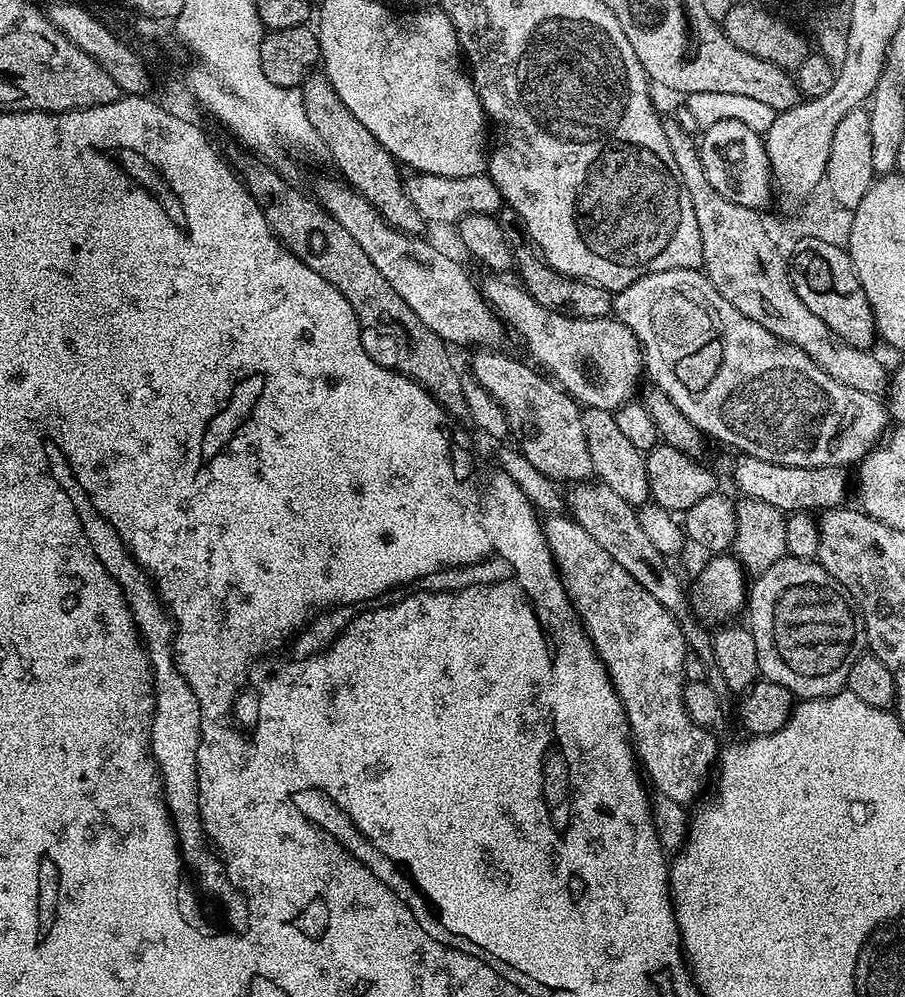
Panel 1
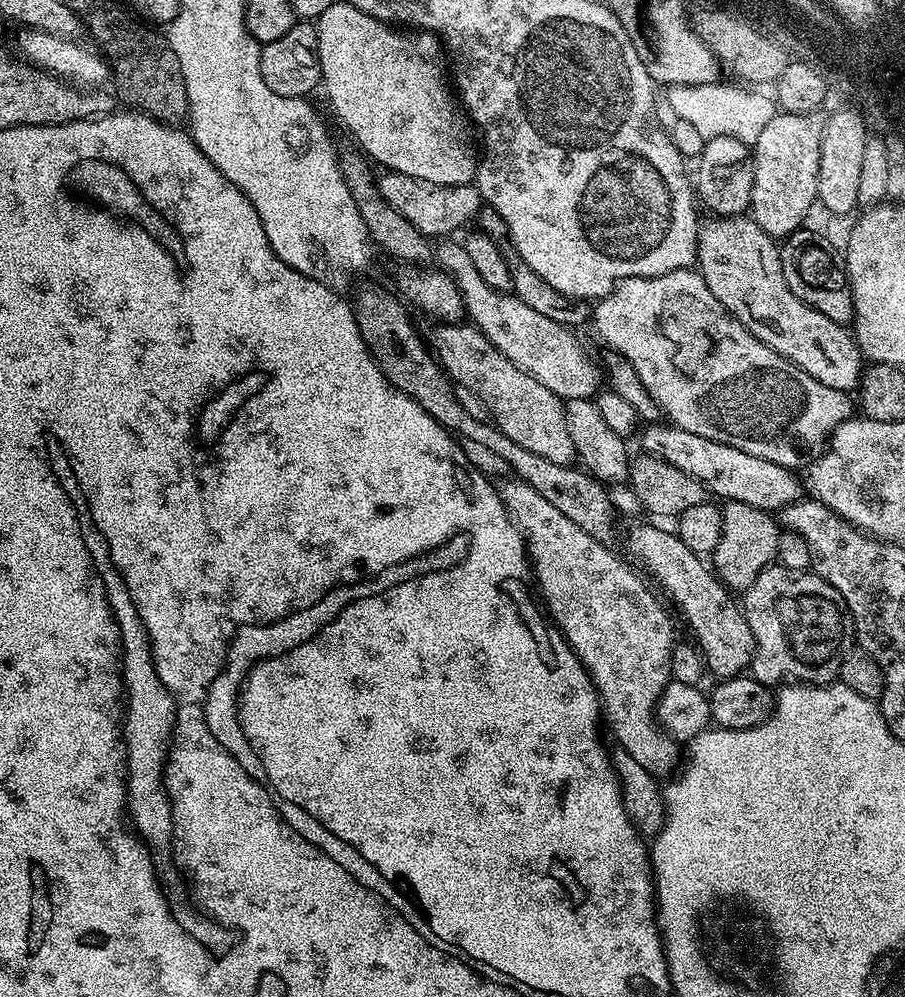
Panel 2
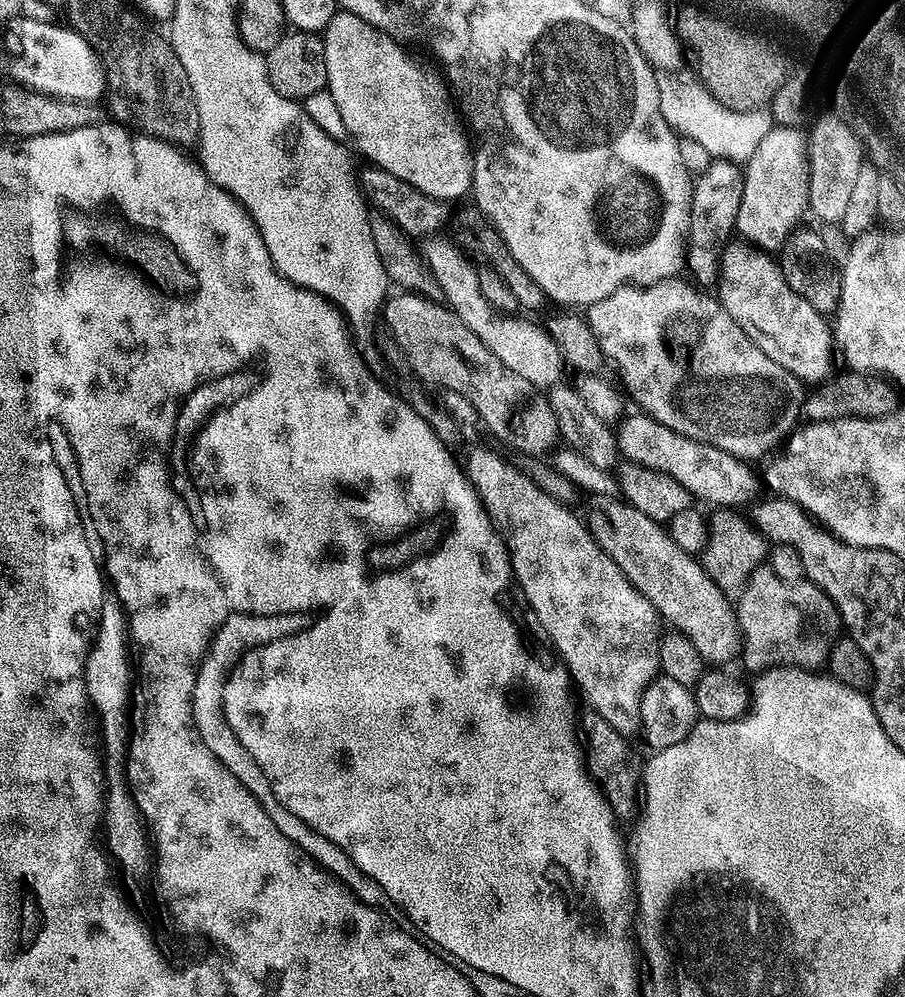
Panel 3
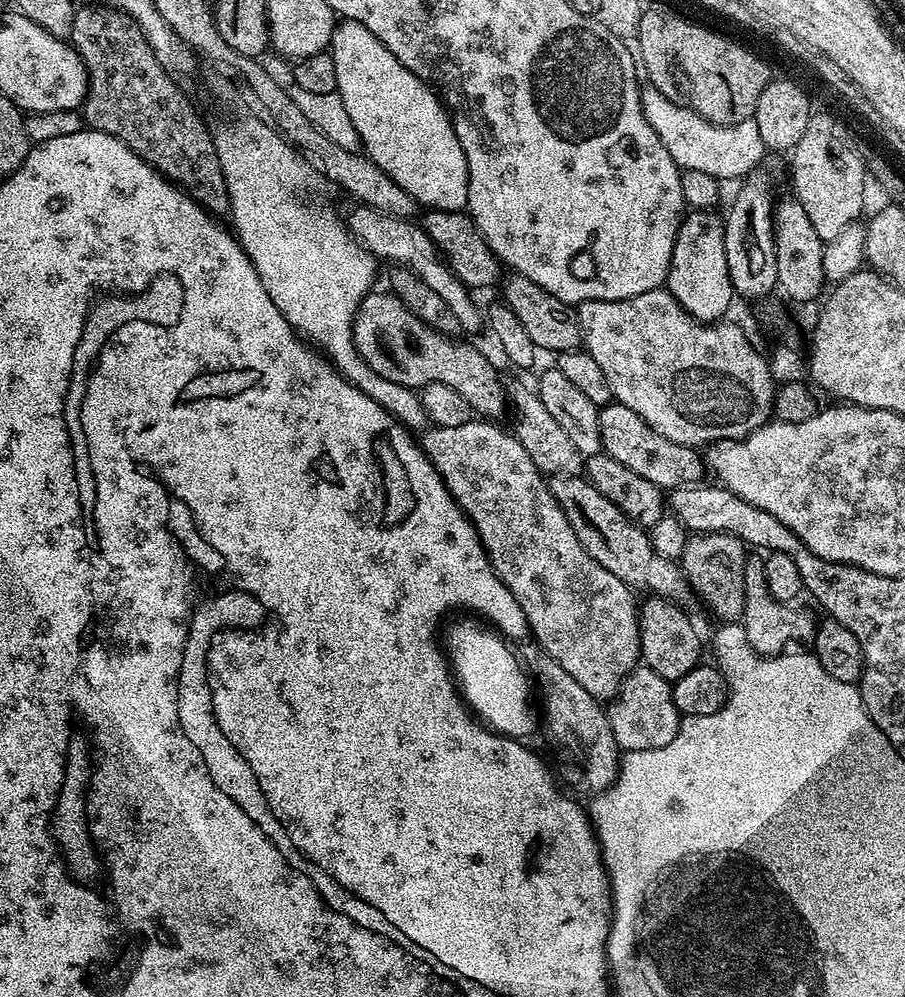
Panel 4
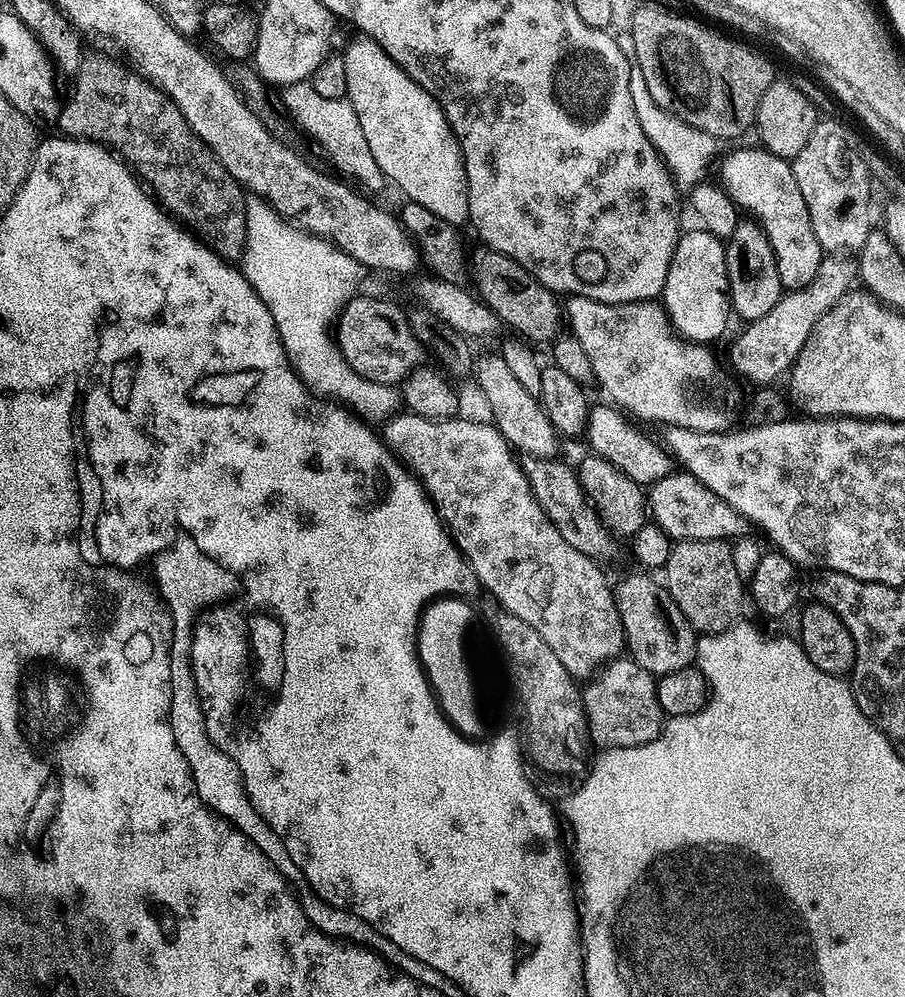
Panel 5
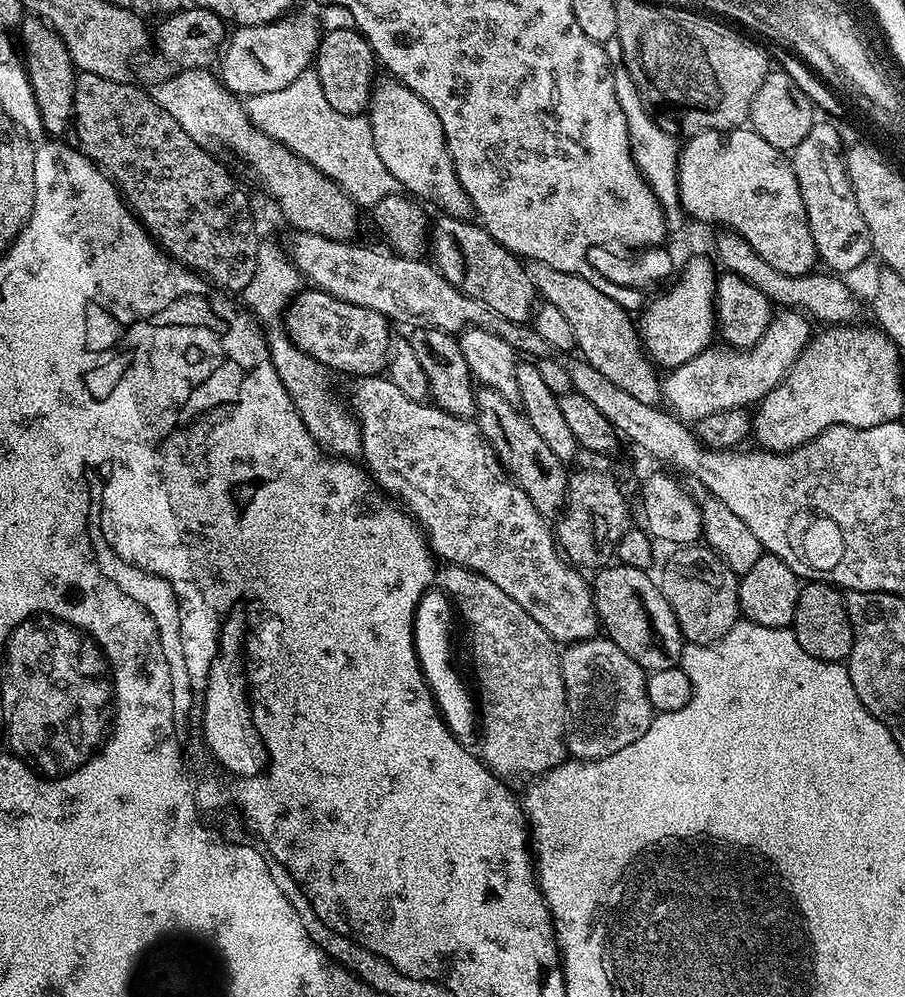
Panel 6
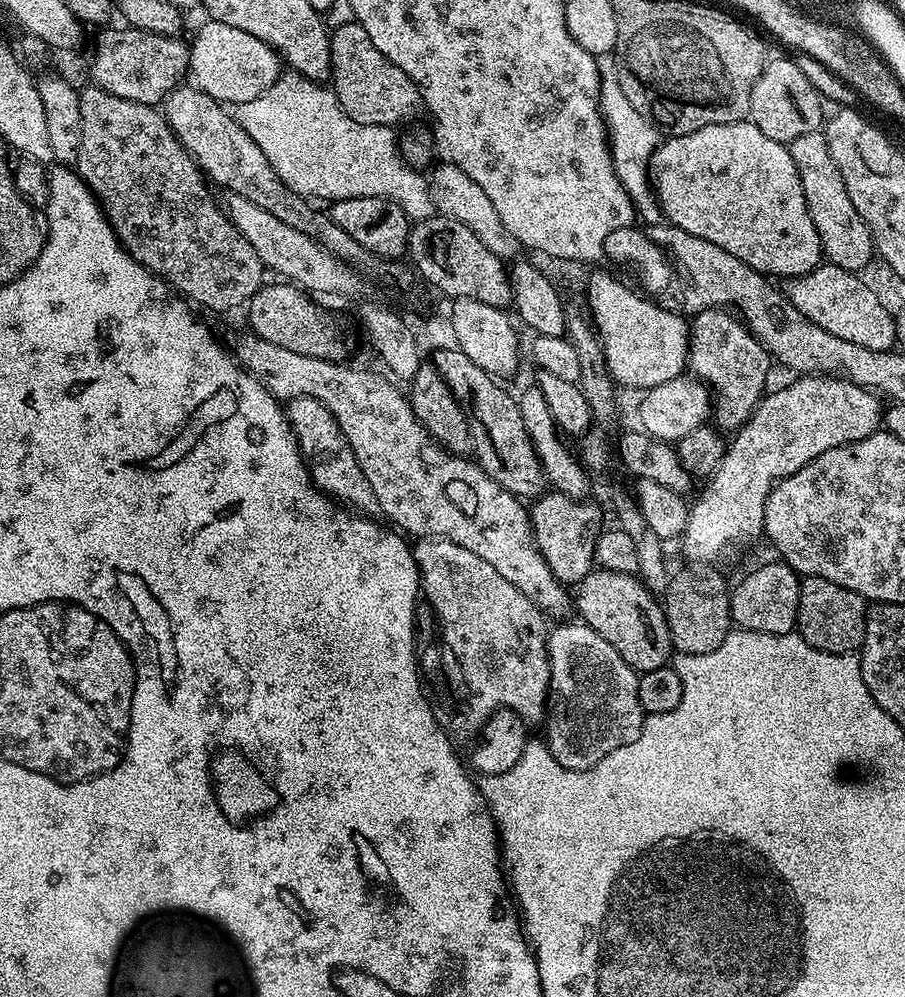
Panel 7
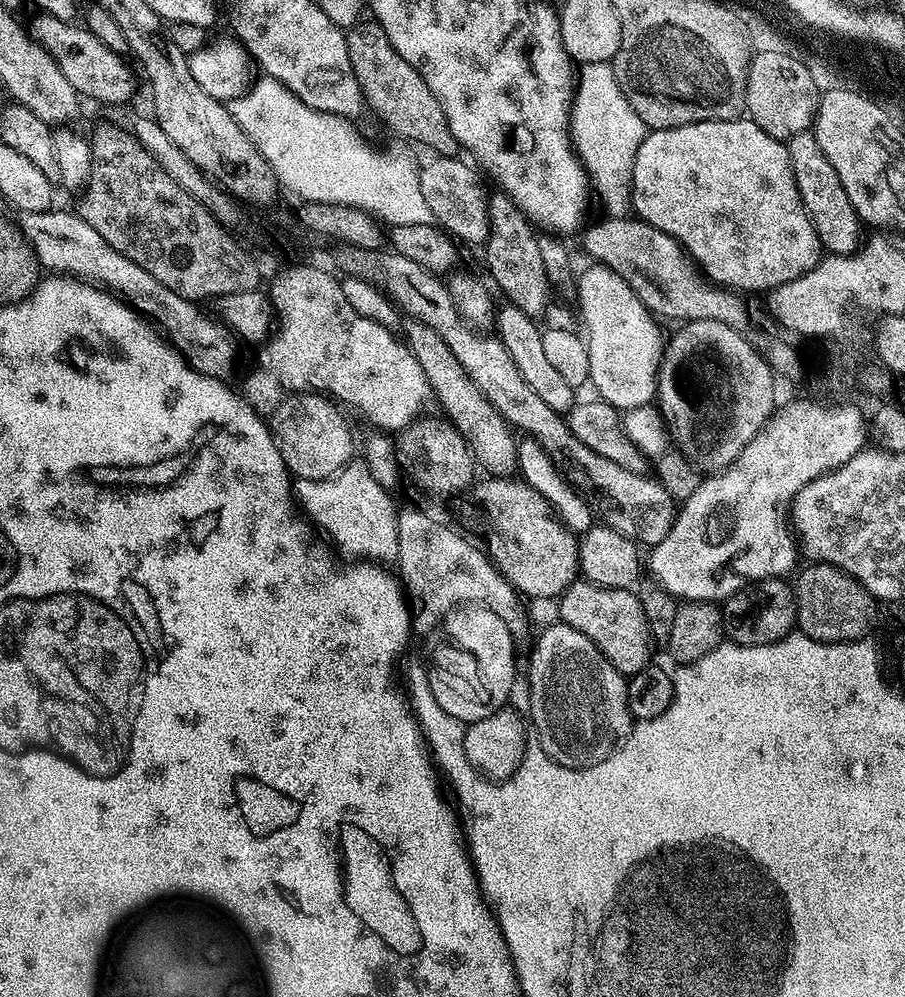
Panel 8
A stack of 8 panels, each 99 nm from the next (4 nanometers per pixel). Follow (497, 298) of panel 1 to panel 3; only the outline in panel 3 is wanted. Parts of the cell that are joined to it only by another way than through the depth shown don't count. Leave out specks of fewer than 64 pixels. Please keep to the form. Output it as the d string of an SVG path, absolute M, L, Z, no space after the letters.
M451 235L421 236L418 240L418 251L430 274L434 274L438 281L438 286L442 286L443 303L451 308L454 315L462 318L462 322L466 322L466 326L470 326L474 334L478 334L482 346L486 346L486 350L490 350L490 354L494 354L494 358L498 358L502 366L510 366L514 374L522 374L522 378L526 378L541 390L551 388L561 379L560 371L565 371L566 365L548 331L539 323L531 324L528 320L520 320L517 315L503 316L496 312L494 306L490 306L490 302L482 298L477 265L452 241Z

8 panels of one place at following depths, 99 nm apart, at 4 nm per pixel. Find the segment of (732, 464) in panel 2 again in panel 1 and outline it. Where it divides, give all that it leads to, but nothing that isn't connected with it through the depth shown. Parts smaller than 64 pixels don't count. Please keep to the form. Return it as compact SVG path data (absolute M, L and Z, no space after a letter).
M743 454L735 457L736 465L732 468L732 476L743 495L758 498L758 502L770 502L770 506L778 506L783 512L810 512L826 508L838 508L850 496L850 476L840 466L831 468L807 468L806 466L782 466L774 462L759 460Z

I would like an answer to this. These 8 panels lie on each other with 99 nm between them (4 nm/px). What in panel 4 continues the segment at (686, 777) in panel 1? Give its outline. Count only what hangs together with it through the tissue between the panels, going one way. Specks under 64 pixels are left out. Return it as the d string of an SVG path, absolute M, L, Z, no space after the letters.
M474 418L462 426L432 426L424 437L419 437L418 443L444 479L456 505L474 526L498 578L514 594L518 606L522 606L531 635L536 635L537 642L548 651L547 659L558 662L595 700L611 701L621 680L641 663L638 600L632 597L633 589L582 550L574 530L570 530L570 522L566 522L566 516L550 494L547 479L530 462L530 454L522 450L522 442L496 424L499 423Z

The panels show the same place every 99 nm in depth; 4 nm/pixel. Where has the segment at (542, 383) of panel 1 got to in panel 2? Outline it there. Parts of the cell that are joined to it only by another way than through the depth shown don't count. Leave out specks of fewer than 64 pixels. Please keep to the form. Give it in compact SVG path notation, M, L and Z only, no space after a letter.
M440 322L426 332L426 343L432 349L452 383L474 390L486 406L491 423L514 438L518 446L526 446L533 454L540 454L550 462L572 464L577 459L574 438L570 438L570 426L566 424L565 401L555 396L538 378L526 374L510 358L501 354L480 329L468 322Z

